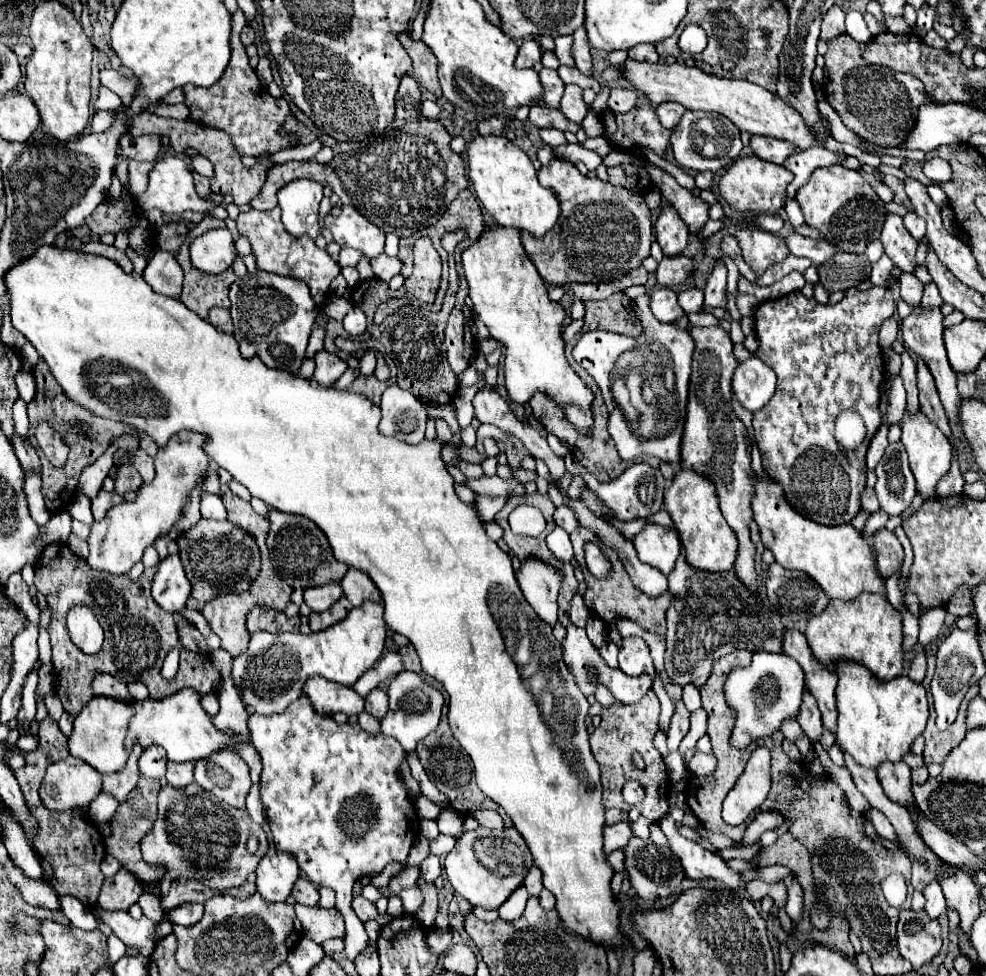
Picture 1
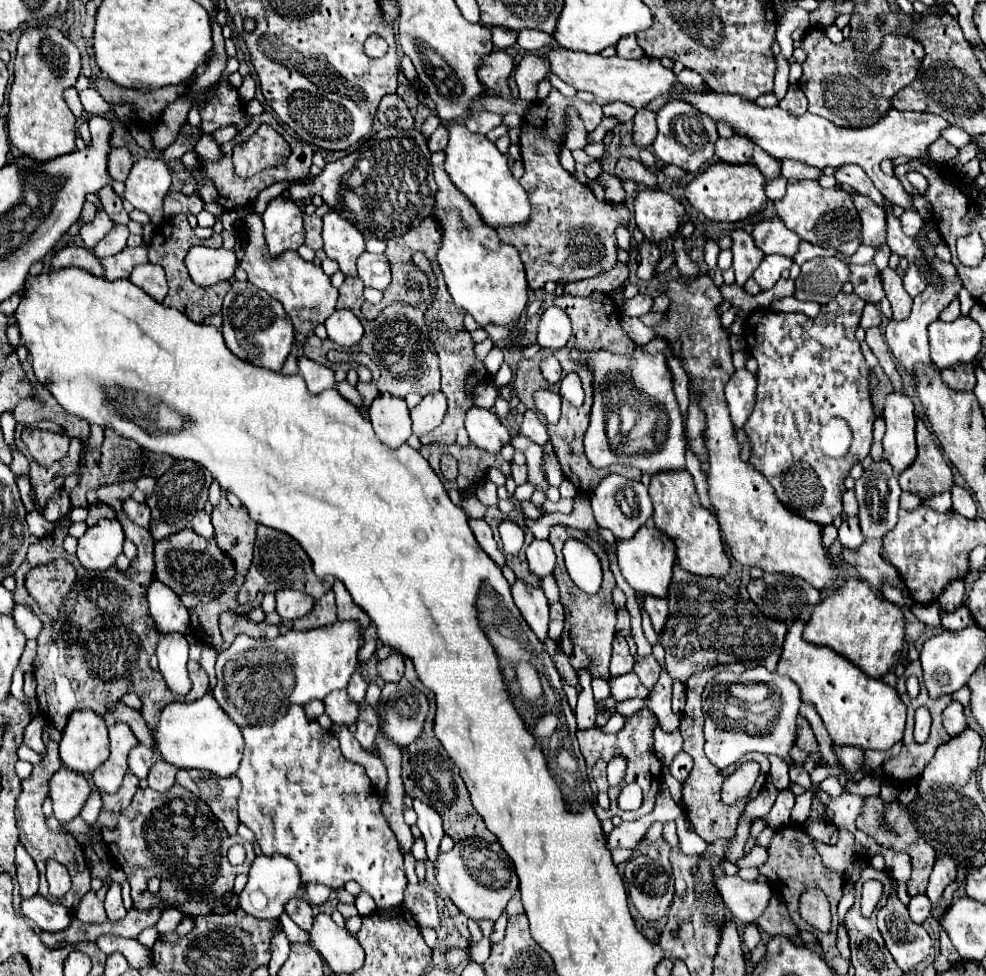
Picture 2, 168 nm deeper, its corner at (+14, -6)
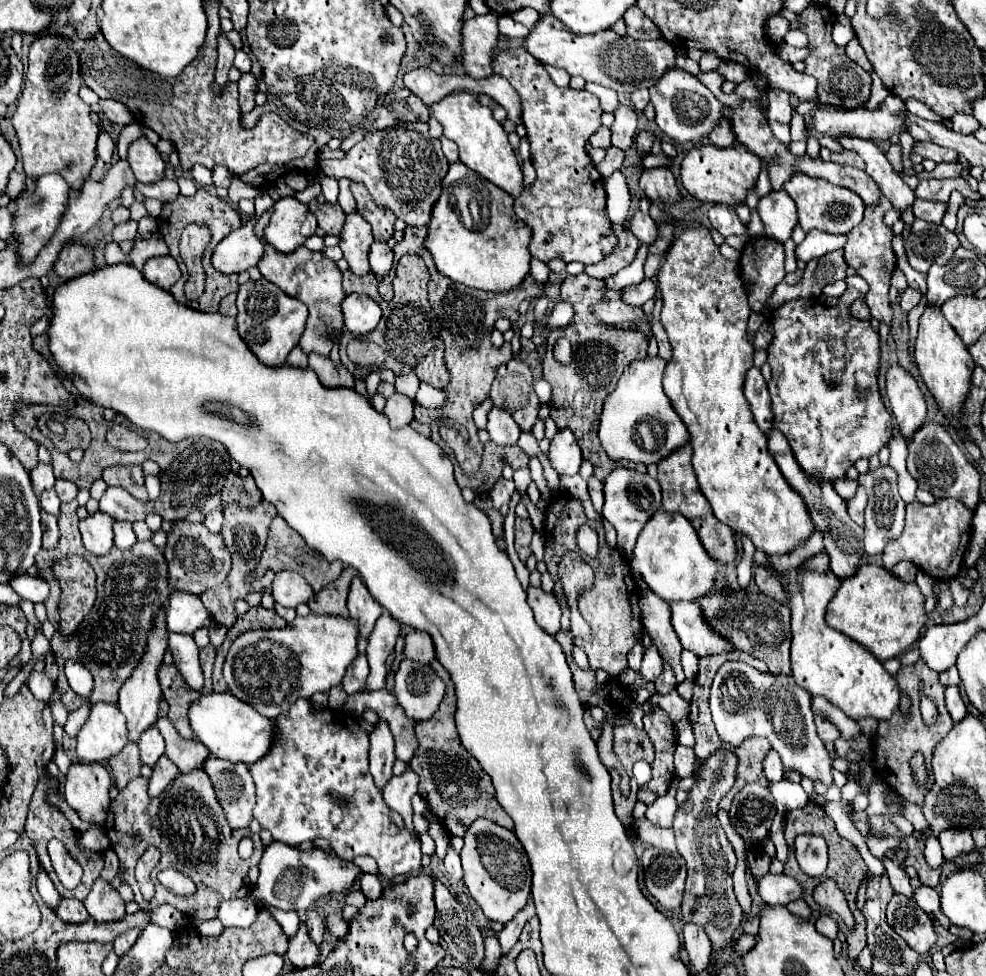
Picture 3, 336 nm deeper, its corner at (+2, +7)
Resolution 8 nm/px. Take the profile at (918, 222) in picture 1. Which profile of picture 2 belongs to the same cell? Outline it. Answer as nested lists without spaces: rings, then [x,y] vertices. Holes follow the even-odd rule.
[[[905,211],[905,213],[899,217],[899,221],[901,221],[903,233],[905,233],[907,237],[915,237],[917,231],[921,229],[921,225],[923,225],[923,219],[921,219],[921,215],[919,215],[917,211]]]

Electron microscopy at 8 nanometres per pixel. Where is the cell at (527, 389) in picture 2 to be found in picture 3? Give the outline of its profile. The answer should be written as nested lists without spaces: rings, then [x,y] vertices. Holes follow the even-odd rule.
[[[585,272],[577,276],[567,276],[561,284],[561,302],[567,302],[573,306],[575,316],[573,322],[565,328],[555,328],[549,332],[547,338],[547,354],[543,358],[543,378],[553,386],[553,398],[551,398],[551,418],[557,424],[557,428],[569,428],[581,450],[583,458],[589,460],[595,466],[595,478],[601,482],[615,470],[619,464],[611,460],[605,450],[599,444],[597,430],[599,430],[599,416],[603,410],[605,398],[615,390],[619,376],[623,370],[635,362],[647,356],[647,340],[641,336],[639,330],[617,330],[613,326],[607,326],[603,322],[597,322],[597,318],[591,314],[589,306],[593,302],[601,302],[601,292],[605,288],[603,280],[595,280],[587,276]],[[559,338],[567,338],[573,346],[573,356],[569,364],[559,364],[553,356],[553,346]]]

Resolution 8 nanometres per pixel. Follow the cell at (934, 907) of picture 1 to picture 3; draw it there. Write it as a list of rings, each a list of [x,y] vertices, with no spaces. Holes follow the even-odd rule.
[[[931,886],[917,888],[913,898],[927,914],[935,914],[939,910],[939,892],[935,888],[931,888]]]

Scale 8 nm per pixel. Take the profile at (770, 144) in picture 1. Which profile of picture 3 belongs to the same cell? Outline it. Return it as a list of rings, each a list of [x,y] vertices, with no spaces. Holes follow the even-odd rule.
[[[725,118],[715,122],[709,132],[709,140],[713,146],[733,146],[733,132],[729,132],[729,122]]]

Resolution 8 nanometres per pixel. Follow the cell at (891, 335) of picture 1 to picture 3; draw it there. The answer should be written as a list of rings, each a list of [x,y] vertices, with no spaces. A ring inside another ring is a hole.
[[[863,298],[856,300],[850,308],[850,313],[853,317],[859,320],[870,320],[871,313]]]

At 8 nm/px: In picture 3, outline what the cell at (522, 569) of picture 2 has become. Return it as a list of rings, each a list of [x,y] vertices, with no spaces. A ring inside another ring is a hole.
[[[517,520],[515,522],[515,550],[517,554],[521,556],[521,560],[525,562],[527,556],[531,554],[529,550],[529,542],[531,542],[531,536],[533,536],[533,526],[527,522],[527,520]]]

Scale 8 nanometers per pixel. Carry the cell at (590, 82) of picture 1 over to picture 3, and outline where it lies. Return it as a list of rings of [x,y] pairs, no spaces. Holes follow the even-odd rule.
[[[509,48],[499,52],[493,58],[493,74],[499,74],[505,80],[509,80],[509,84],[519,92],[521,110],[523,110],[521,118],[527,128],[527,138],[531,144],[531,162],[537,172],[533,186],[529,190],[523,190],[519,198],[515,198],[515,206],[513,206],[517,218],[525,220],[525,224],[529,224],[529,228],[533,230],[533,238],[529,244],[531,256],[543,262],[549,262],[551,258],[561,258],[563,262],[577,260],[581,264],[601,262],[615,248],[617,238],[613,236],[611,222],[605,212],[603,178],[597,172],[589,154],[585,152],[585,144],[601,126],[603,110],[599,98],[587,90],[555,86],[547,70],[543,68],[543,64],[533,60],[533,56],[529,56],[523,48]]]

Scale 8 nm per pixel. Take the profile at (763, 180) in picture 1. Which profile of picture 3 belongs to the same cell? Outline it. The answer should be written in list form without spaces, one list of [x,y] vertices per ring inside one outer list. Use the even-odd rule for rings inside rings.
[[[713,144],[693,146],[681,162],[681,184],[691,196],[695,196],[701,202],[737,206],[745,202],[745,196],[749,188],[753,188],[753,184],[757,182],[759,172],[761,172],[761,162],[751,152],[745,152],[745,148],[737,146],[717,148]]]

